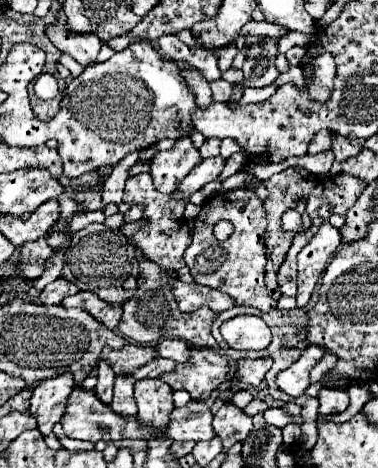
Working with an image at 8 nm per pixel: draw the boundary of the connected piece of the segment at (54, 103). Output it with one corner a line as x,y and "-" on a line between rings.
60,80
60,94
52,100
40,100
40,98
30,98
30,104
34,108
34,114
40,118
40,120
50,120
56,112
58,112
58,106
62,102
62,96
64,96
64,80

